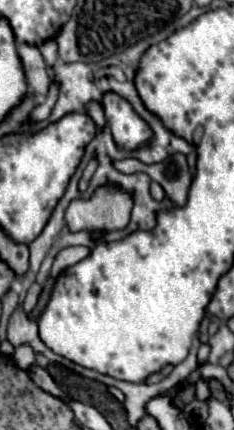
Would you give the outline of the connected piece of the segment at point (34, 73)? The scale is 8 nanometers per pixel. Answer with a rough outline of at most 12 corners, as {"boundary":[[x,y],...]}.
{"boundary":[[18,44],[30,90],[46,96],[48,66],[38,46]]}

